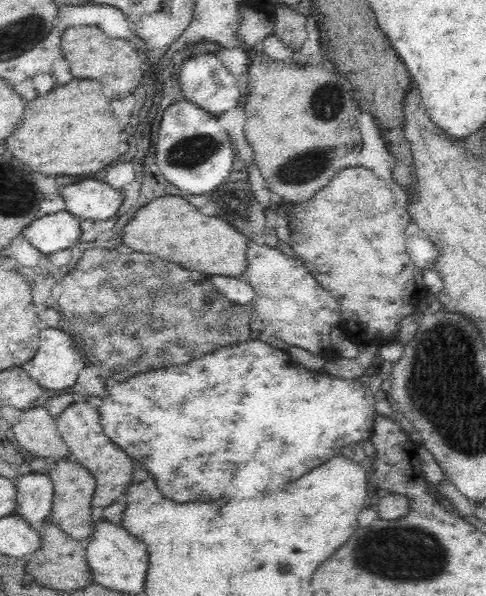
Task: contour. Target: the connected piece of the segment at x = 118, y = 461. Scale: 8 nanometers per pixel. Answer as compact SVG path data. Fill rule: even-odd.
M81 398L67 406L56 418L56 426L60 436L67 444L70 457L84 468L87 468L97 480L96 492L93 494L92 508L107 507L126 489L130 482L132 460L130 456L114 446L114 442L106 438L100 424L99 409Z

